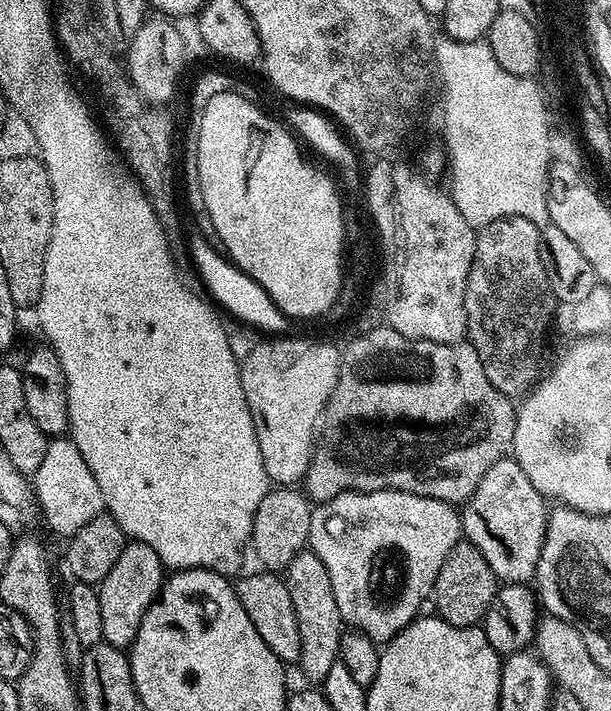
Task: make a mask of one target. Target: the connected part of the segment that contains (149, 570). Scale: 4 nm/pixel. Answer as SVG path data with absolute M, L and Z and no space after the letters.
M135 542L125 543L122 554L118 554L118 562L114 562L110 574L106 574L106 578L98 585L102 606L103 643L115 648L131 649L138 634L138 626L142 626L146 610L160 595L165 579L164 564L158 558L158 554L150 550L150 546Z

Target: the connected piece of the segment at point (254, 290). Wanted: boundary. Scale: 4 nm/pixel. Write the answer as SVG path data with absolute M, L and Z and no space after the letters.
M194 234L188 238L188 253L193 267L208 293L223 311L247 327L259 331L264 330L266 334L276 336L285 333L282 331L290 324L289 317L285 316L270 296L252 278L237 268L218 248L216 250L202 235Z

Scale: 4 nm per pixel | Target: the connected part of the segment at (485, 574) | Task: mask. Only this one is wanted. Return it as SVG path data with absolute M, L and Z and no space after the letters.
M467 542L456 544L454 550L446 554L446 562L442 562L442 570L438 570L438 578L432 587L431 596L436 600L436 616L450 626L459 628L479 625L486 610L492 605L497 587L494 570L490 570L480 551Z

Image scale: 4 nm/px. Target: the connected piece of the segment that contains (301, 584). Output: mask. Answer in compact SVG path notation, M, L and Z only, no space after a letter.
M310 550L299 552L288 564L286 583L290 590L290 602L294 604L294 618L298 620L298 669L300 668L301 674L308 679L305 681L322 682L326 673L330 671L330 666L334 666L340 659L342 631L338 602L334 602L334 590L330 587L330 576L326 566L322 566L322 558L318 558L318 554Z

